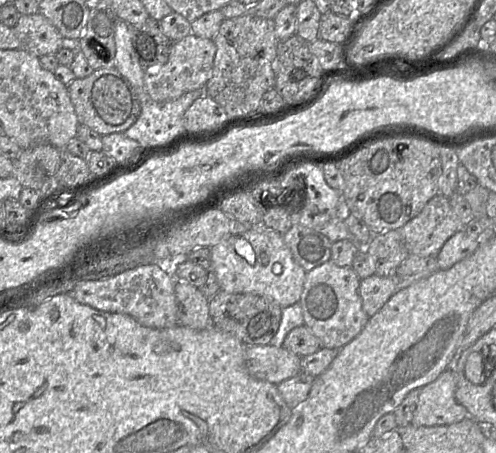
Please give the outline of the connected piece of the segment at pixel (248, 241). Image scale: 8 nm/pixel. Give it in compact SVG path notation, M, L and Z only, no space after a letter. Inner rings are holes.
M263 224L252 225L241 233L225 235L210 253L211 270L221 291L264 296L281 308L299 302L307 272L296 263L279 232Z

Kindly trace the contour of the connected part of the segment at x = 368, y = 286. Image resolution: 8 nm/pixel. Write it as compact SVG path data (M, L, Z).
M373 274L360 280L359 295L368 317L376 314L395 292L396 284L391 276Z

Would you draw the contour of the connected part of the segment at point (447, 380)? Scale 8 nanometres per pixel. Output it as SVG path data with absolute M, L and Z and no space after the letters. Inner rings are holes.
M451 368L420 389L411 424L436 426L458 423L468 417L464 406L455 399L455 375Z

